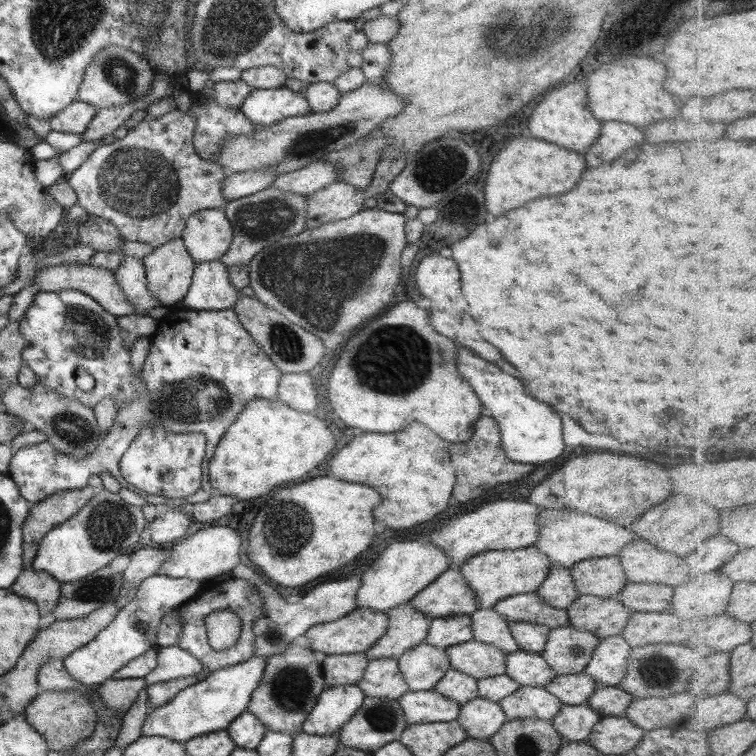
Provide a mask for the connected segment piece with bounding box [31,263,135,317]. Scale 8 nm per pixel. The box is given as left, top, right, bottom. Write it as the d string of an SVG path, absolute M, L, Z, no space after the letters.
M73 263L42 267L34 274L31 285L35 285L37 292L59 292L59 290L75 288L75 290L83 292L85 296L91 296L91 298L93 298L95 302L103 308L103 310L107 311L107 314L111 314L111 316L127 316L135 311L133 306L129 306L129 304L127 304L127 300L125 300L125 296L123 296L121 288L115 284L113 274L111 274L109 269L95 268L87 264L73 265Z

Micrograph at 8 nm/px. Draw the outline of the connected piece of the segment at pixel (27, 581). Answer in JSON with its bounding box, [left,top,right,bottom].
[11,571,60,615]

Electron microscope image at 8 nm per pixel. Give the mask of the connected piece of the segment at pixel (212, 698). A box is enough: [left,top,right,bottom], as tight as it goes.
[139,655,266,744]

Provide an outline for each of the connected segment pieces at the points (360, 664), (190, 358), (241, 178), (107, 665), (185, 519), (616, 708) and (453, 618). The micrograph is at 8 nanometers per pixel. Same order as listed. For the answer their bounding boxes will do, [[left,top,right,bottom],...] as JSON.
[[320,652,368,688],[7,307,281,505],[221,171,277,203],[62,574,203,687],[147,512,190,544],[586,687,633,717],[424,614,473,649]]

